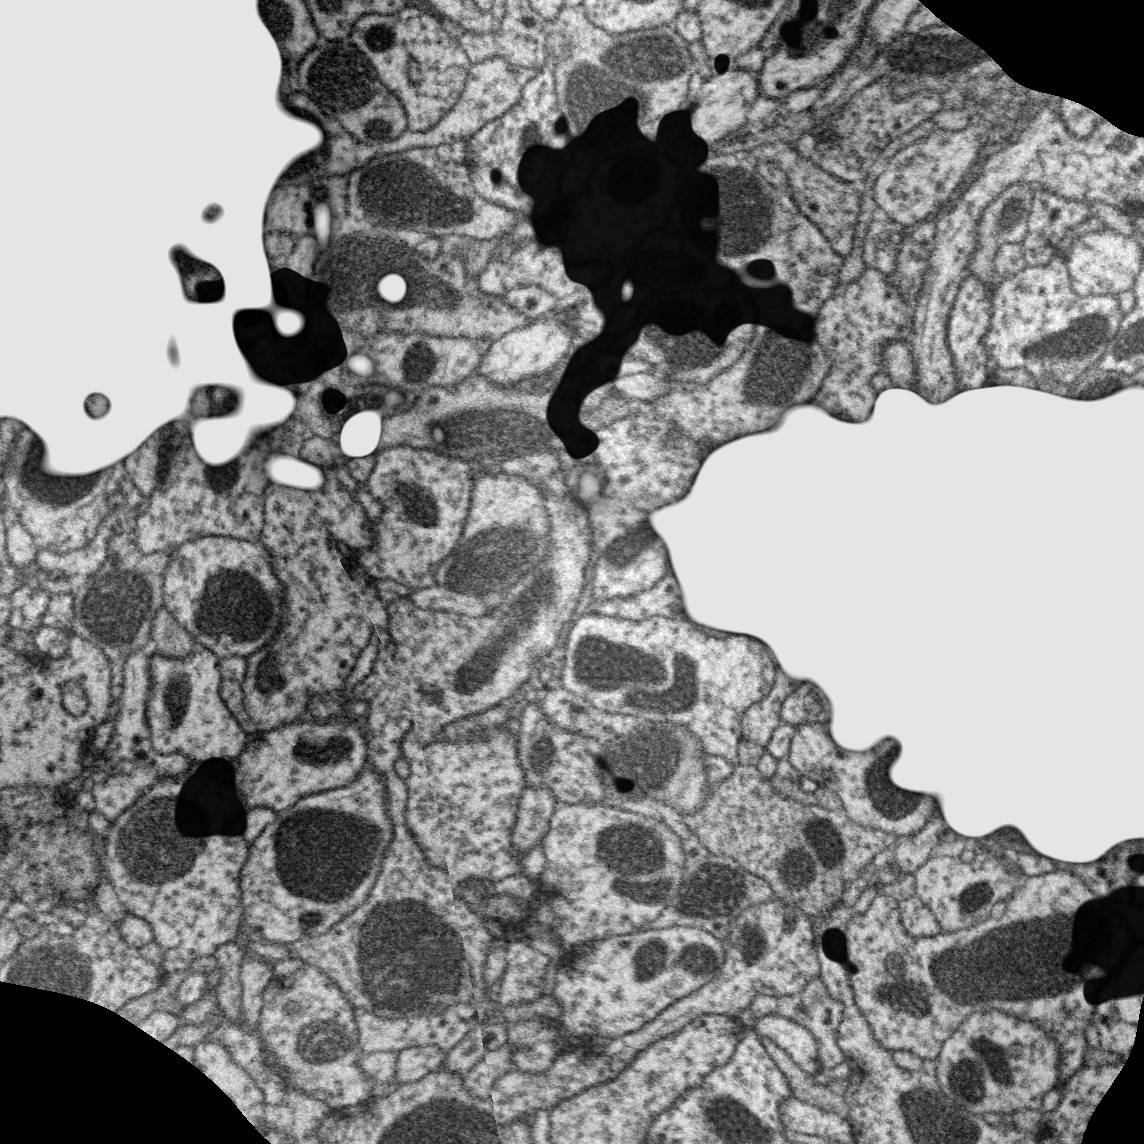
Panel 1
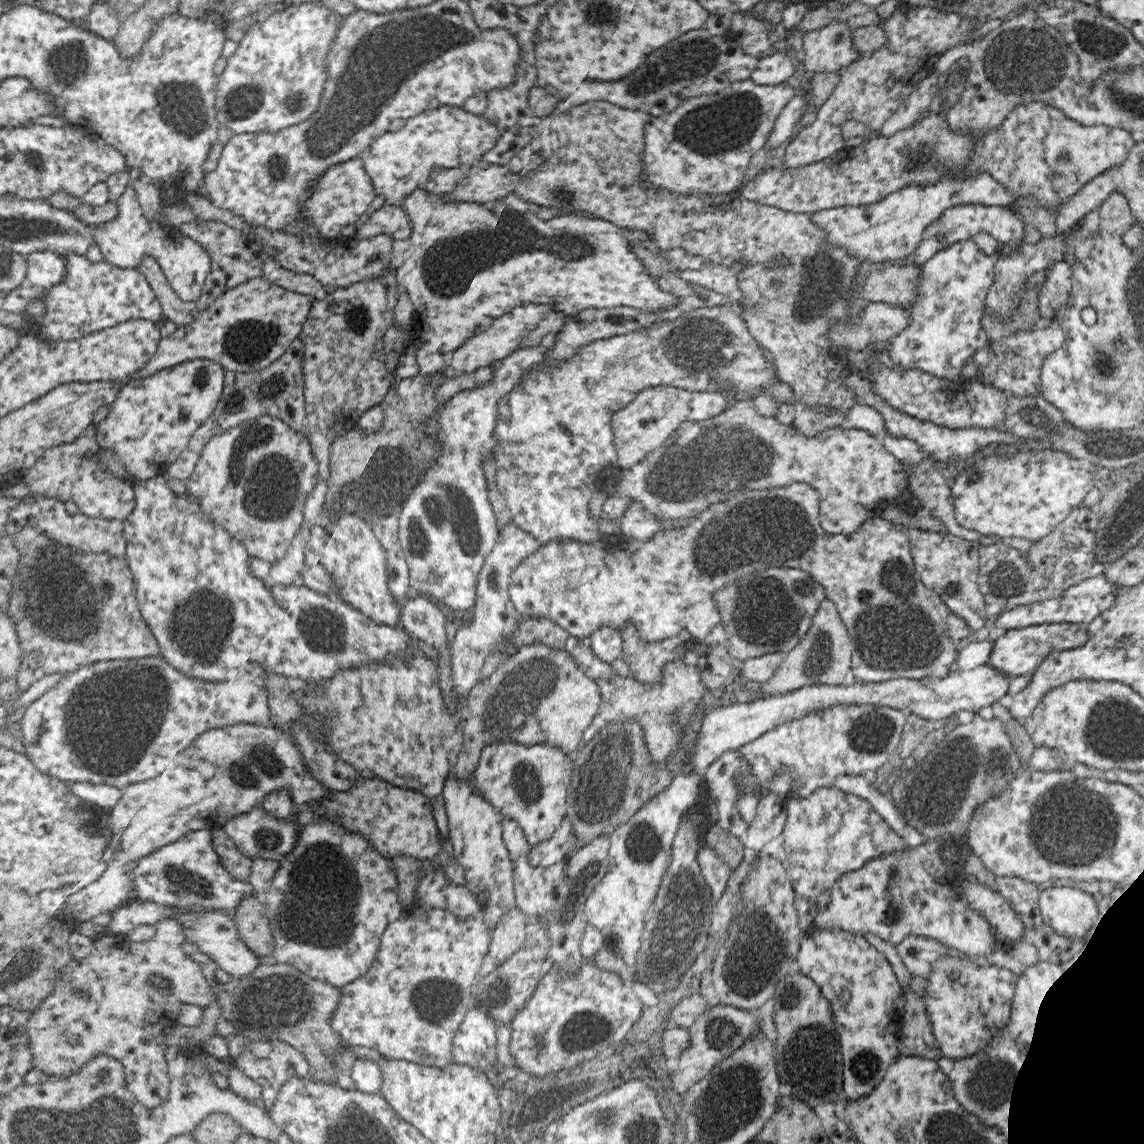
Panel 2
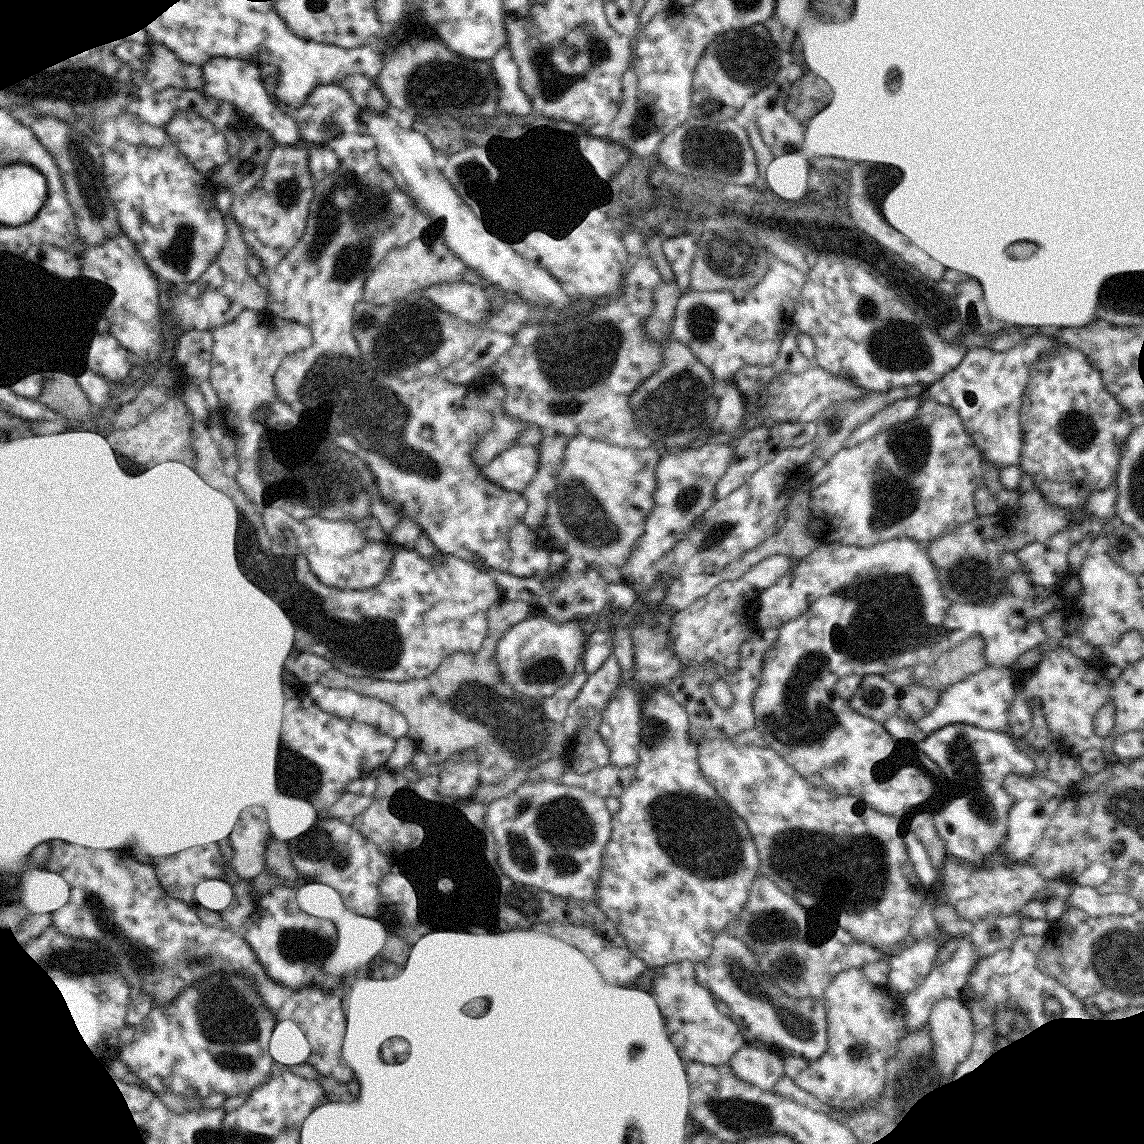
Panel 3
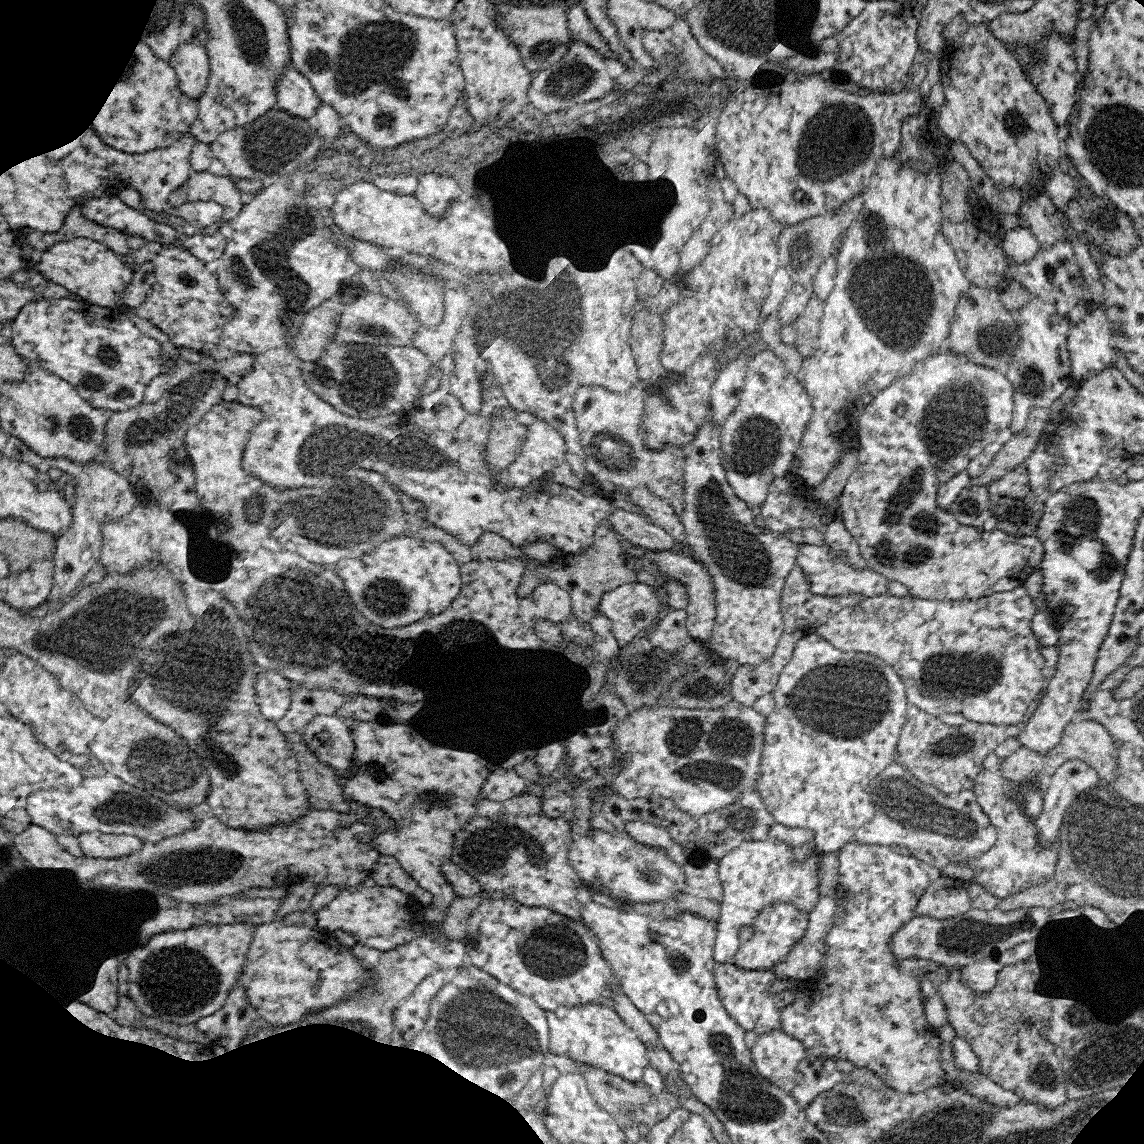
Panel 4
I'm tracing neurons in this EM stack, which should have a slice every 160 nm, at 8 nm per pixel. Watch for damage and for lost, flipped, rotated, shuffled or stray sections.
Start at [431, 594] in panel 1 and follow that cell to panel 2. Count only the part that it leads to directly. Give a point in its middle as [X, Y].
[495, 617]

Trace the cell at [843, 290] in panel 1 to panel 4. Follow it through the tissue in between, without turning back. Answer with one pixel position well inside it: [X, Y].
[338, 511]

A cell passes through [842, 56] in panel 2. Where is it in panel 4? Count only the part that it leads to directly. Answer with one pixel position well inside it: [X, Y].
[213, 860]

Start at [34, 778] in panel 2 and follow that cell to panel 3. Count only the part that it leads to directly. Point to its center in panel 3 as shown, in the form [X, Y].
[972, 893]

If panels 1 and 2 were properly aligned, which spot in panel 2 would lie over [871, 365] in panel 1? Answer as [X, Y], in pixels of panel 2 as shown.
[817, 460]

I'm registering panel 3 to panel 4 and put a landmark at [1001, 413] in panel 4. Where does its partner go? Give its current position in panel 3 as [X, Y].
[953, 637]

